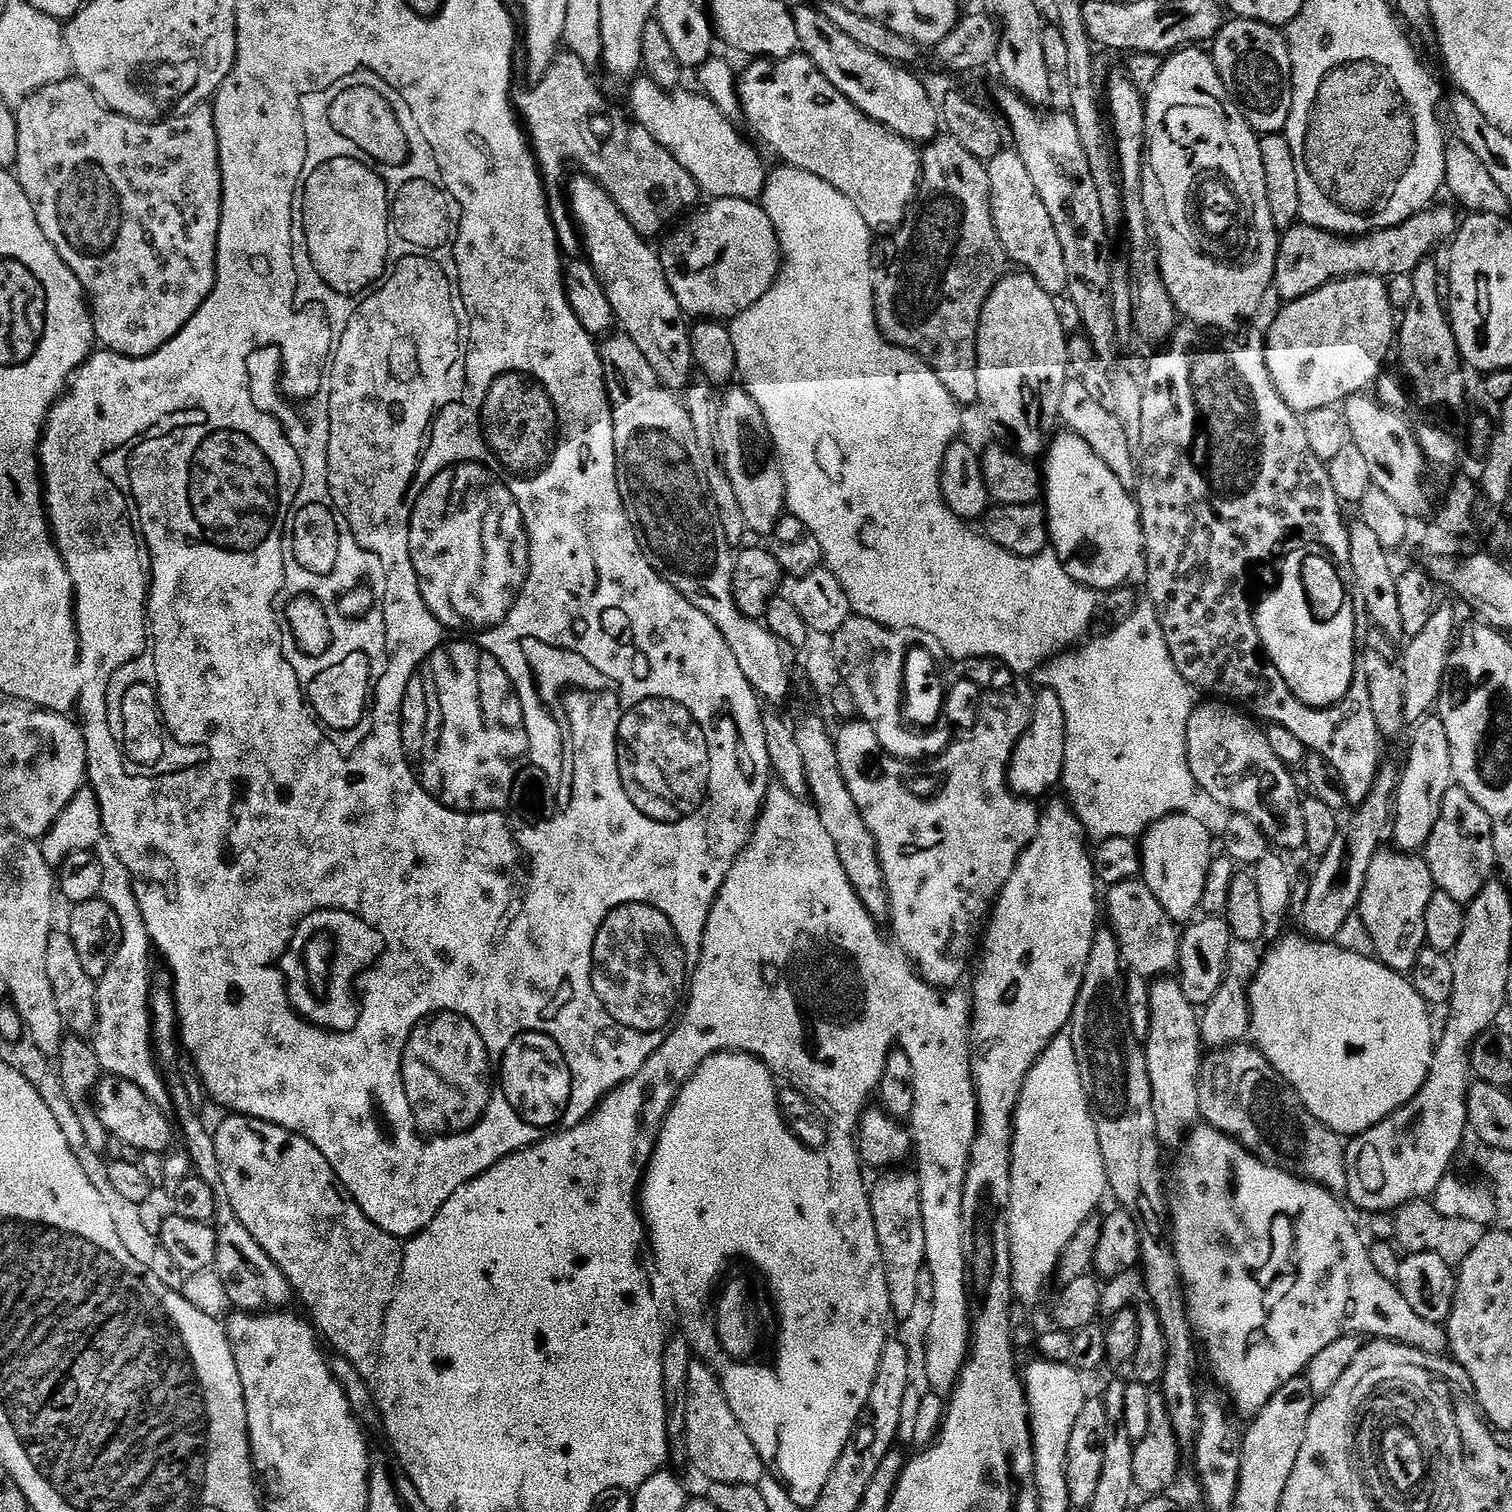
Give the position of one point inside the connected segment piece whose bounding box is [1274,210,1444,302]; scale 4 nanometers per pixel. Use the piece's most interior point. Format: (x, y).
(1307, 258)

